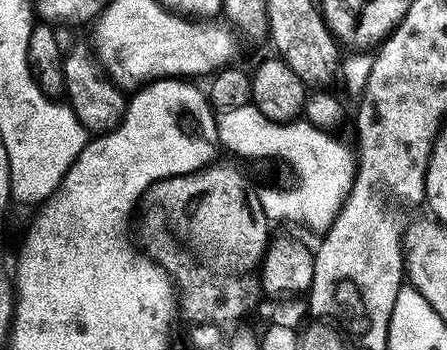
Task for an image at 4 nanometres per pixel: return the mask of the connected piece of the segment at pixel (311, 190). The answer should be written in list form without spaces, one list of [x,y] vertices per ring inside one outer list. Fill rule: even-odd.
[[[251,102],[222,111],[217,119],[218,143],[224,149],[263,160],[281,160],[295,174],[295,186],[262,190],[257,204],[265,216],[271,222],[281,220],[308,225],[319,234],[327,232],[341,212],[356,176],[354,153],[352,156],[350,150],[329,133],[303,118],[296,121],[269,119]],[[337,180],[341,180],[341,184],[337,184]],[[317,208],[321,208],[321,212],[317,212]]]

